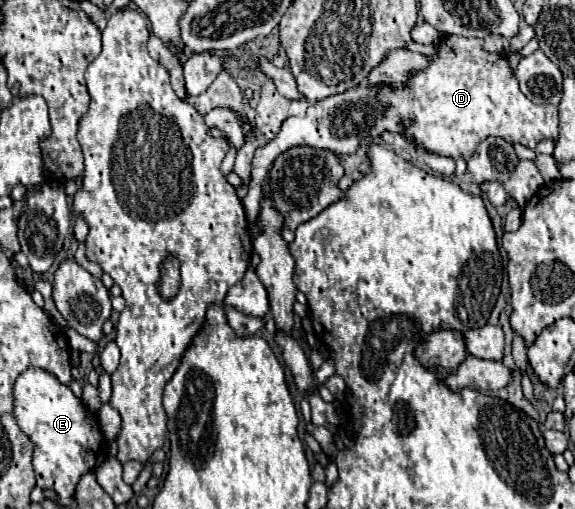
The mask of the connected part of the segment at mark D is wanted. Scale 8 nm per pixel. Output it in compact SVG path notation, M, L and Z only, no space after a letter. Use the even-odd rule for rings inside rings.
M448 36L444 38L438 48L436 48L436 56L428 58L430 66L424 72L416 72L410 76L410 80L406 82L404 88L394 88L390 90L390 86L358 86L352 90L346 90L342 94L336 96L328 96L316 104L312 104L306 112L306 116L290 116L278 136L268 142L263 147L259 147L252 160L252 188L248 190L248 196L242 200L244 204L244 212L246 218L250 222L250 226L256 222L256 216L260 212L260 192L262 192L262 182L266 176L266 168L274 162L274 158L278 154L282 154L284 150L296 148L296 146L312 146L312 148L324 148L324 150L334 150L336 154L352 154L356 152L358 144L362 138L370 138L370 136L378 136L384 130L390 132L402 132L400 120L410 120L410 138L420 144L422 148L434 152L434 154L442 154L442 156L452 156L454 160L462 154L464 158L470 158L472 152L476 150L478 142L488 138L488 136L498 136L504 138L508 142L518 142L524 144L528 148L536 148L538 142L542 140L558 140L558 110L556 106L548 104L548 106L538 106L532 104L518 88L518 82L508 66L508 60L500 54L490 54L482 50L482 40L478 38L460 38L460 36Z

